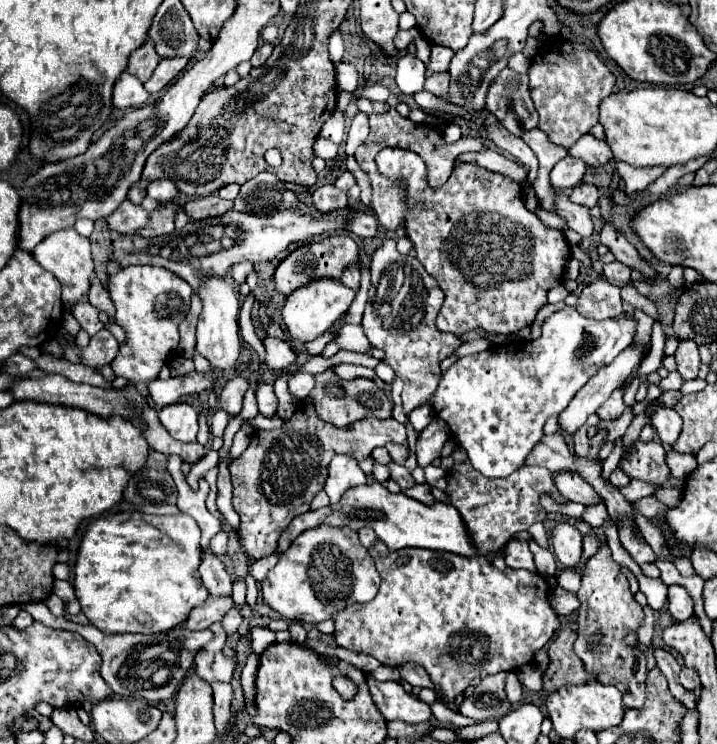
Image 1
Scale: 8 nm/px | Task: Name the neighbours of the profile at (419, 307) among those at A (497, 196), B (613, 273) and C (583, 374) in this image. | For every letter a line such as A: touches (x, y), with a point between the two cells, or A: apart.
A: touches (442, 292)
B: apart
C: touches (437, 388)

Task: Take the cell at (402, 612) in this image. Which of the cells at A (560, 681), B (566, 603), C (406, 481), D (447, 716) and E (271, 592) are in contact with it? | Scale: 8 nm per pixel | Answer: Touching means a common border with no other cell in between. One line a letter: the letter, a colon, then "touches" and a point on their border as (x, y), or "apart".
A: touches (553, 636)
B: touches (550, 604)
C: apart
D: touches (442, 702)
E: touches (378, 589)

